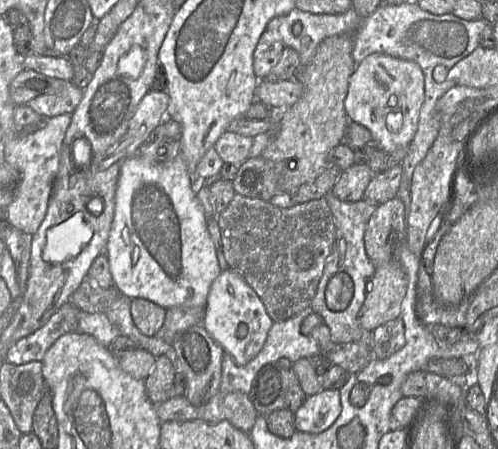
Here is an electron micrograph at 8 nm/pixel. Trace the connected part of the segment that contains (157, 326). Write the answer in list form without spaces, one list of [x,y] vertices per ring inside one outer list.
[[[131,298],[132,319],[145,336],[156,336],[164,324],[166,309],[147,299]]]

